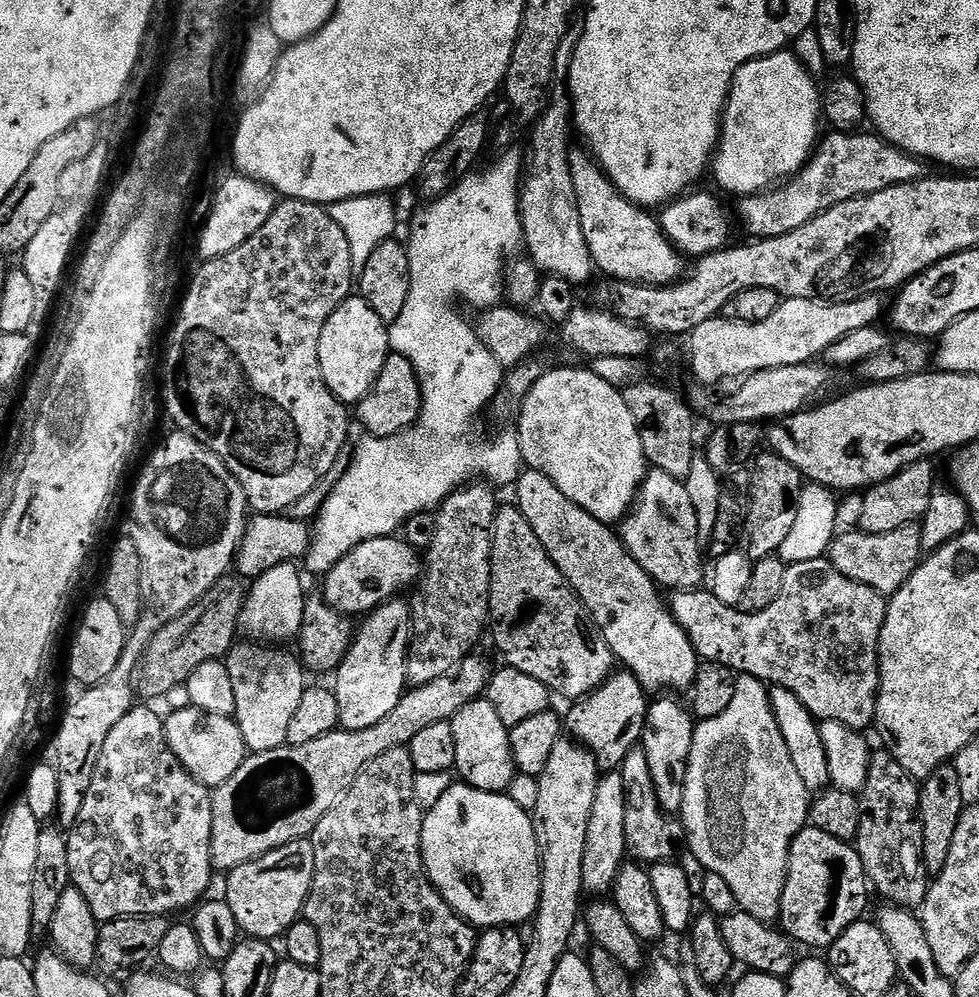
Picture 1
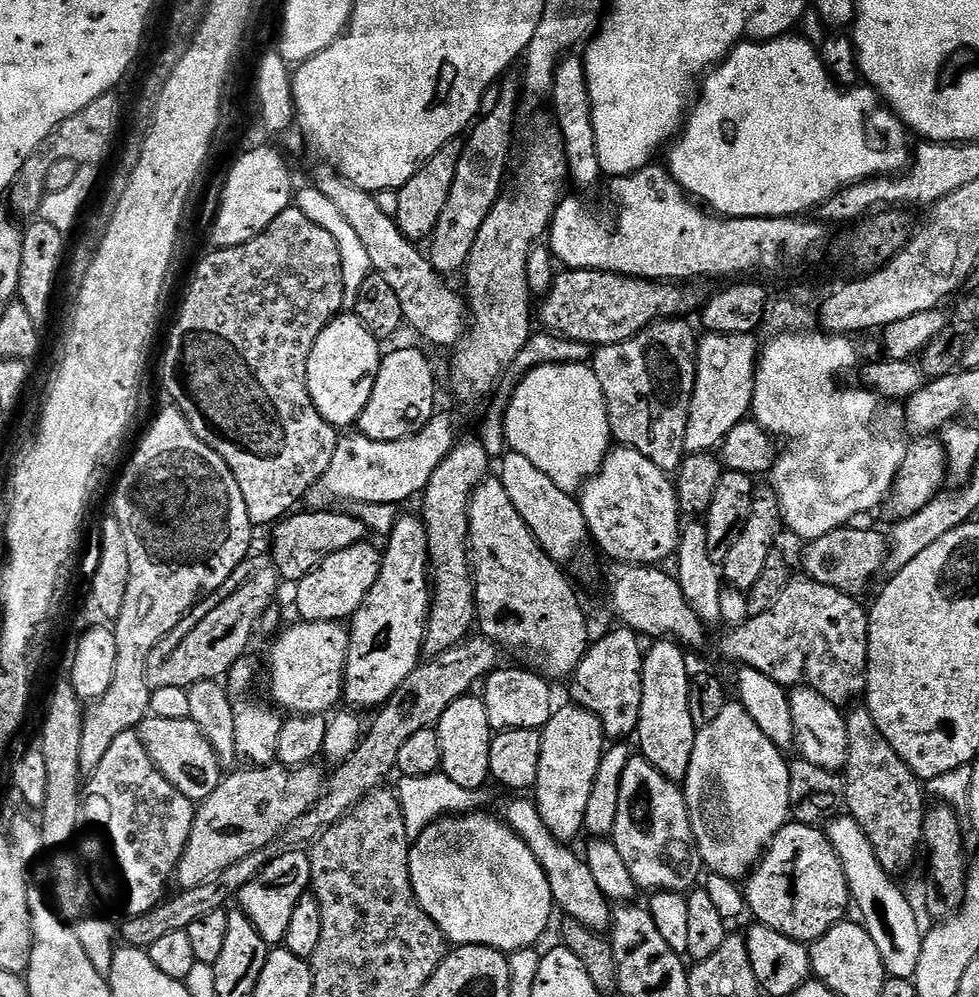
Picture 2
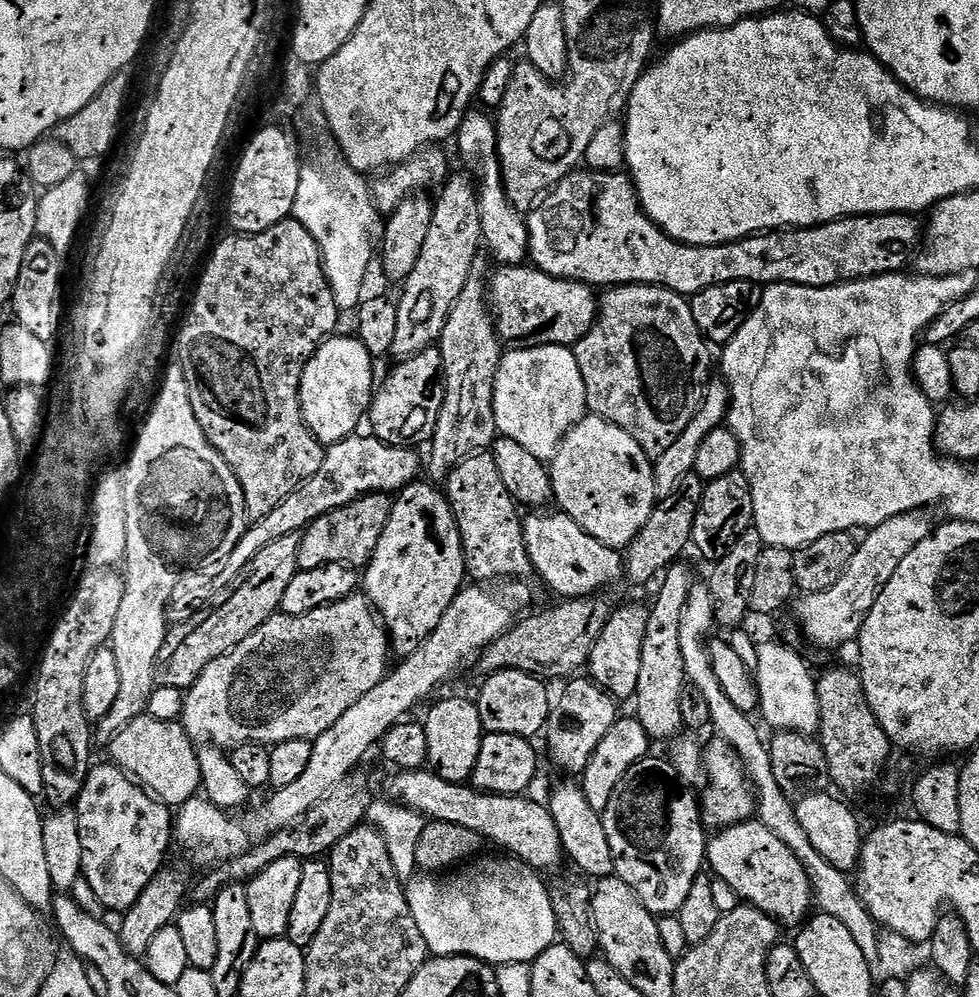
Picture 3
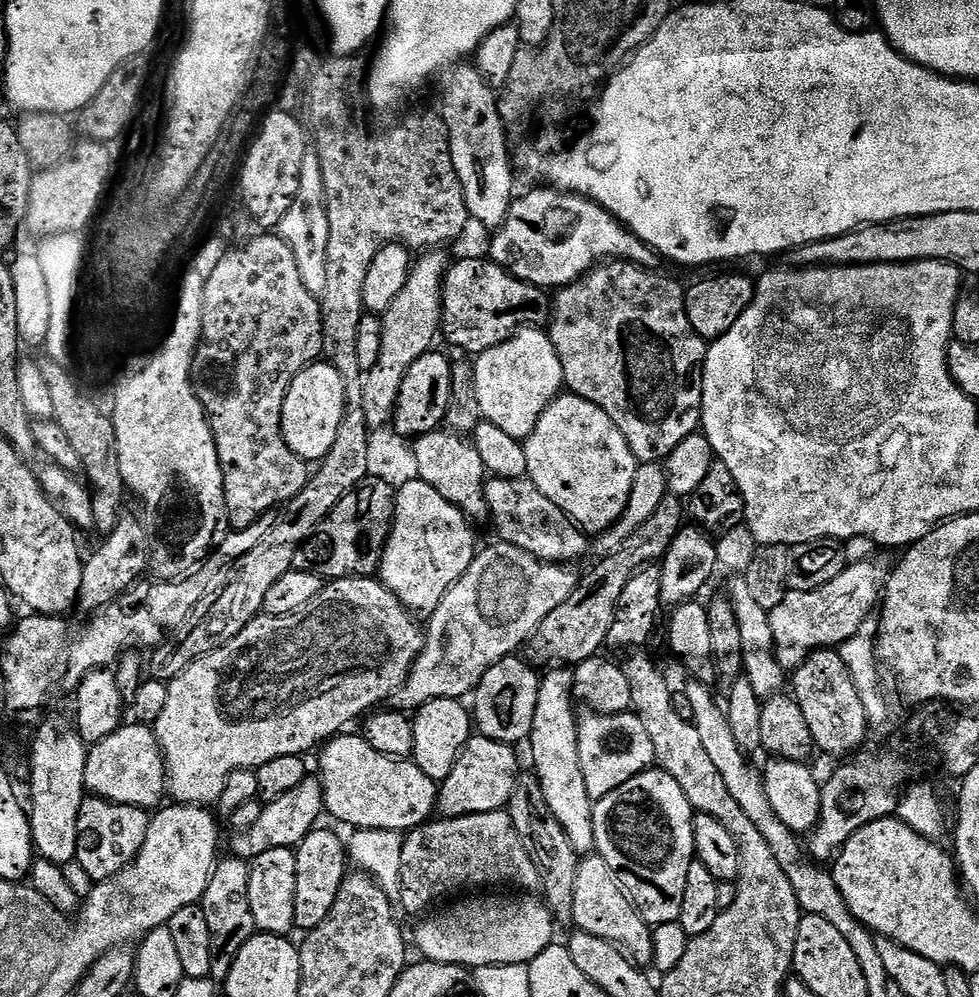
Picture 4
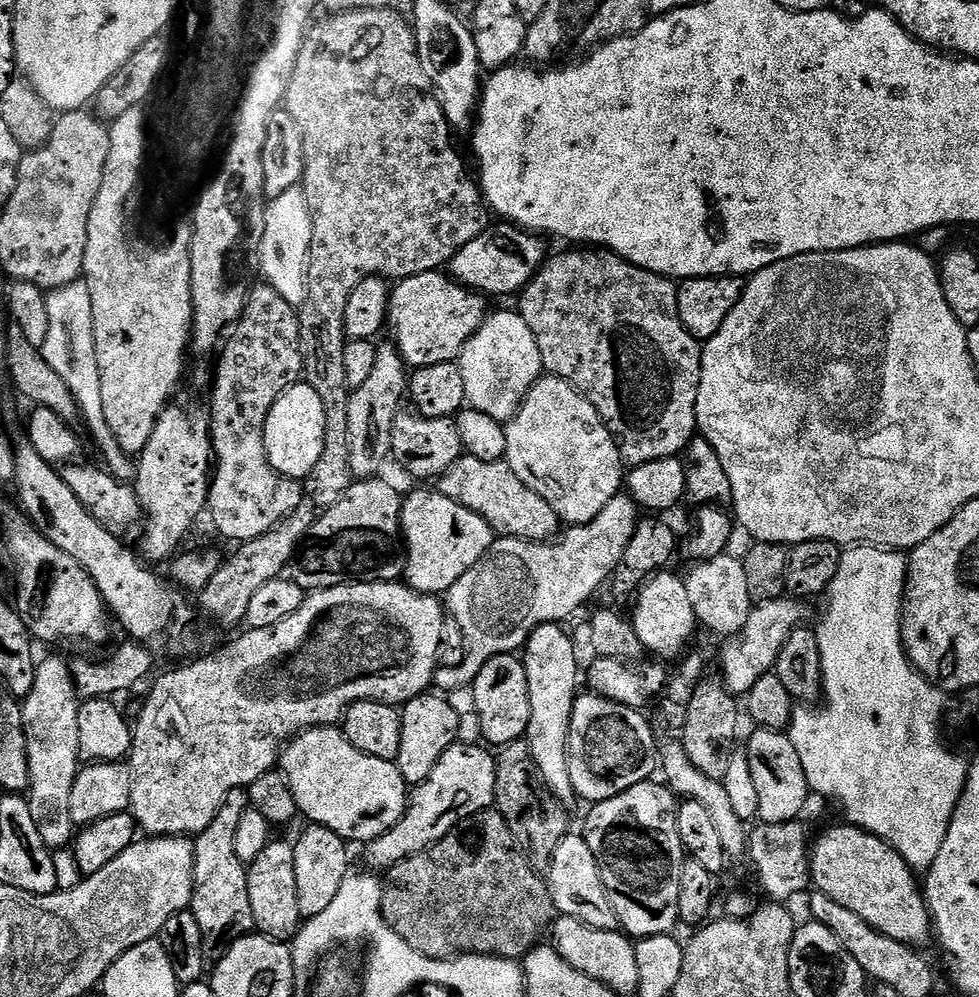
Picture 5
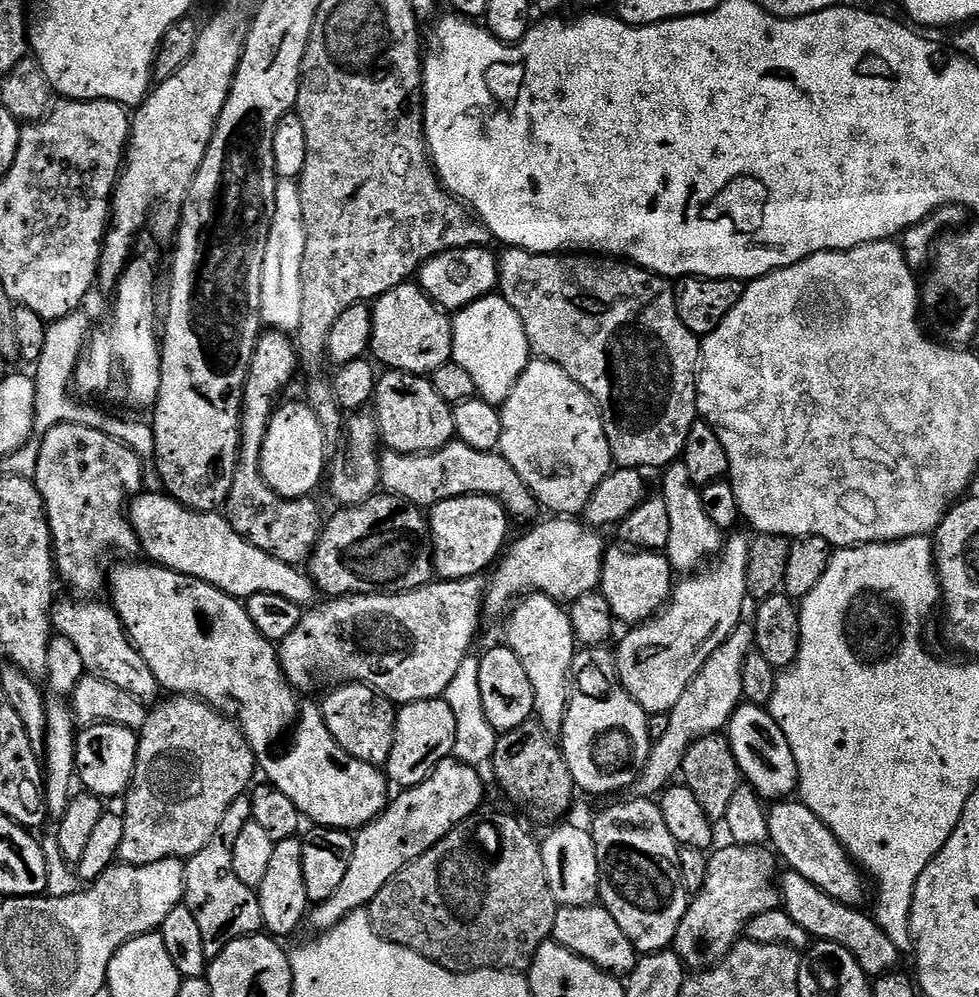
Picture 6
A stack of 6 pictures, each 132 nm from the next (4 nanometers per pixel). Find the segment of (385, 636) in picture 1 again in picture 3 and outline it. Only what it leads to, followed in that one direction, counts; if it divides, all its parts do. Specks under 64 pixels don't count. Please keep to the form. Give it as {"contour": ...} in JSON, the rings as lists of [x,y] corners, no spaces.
{"contour":[[[420,483],[407,484],[393,499],[386,530],[382,530],[382,538],[378,538],[378,546],[362,572],[363,595],[378,613],[387,631],[391,651],[395,655],[397,652],[400,658],[414,654],[414,650],[418,650],[418,646],[438,630],[442,614],[450,610],[454,598],[466,584],[464,543],[447,495],[441,489],[439,492],[435,483]]]}

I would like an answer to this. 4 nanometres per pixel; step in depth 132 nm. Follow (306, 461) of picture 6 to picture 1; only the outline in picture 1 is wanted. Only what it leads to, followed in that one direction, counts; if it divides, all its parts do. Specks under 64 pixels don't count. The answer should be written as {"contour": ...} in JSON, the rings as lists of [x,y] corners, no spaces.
{"contour":[[[353,294],[330,314],[326,326],[322,326],[322,338],[318,341],[318,362],[322,366],[322,378],[326,386],[346,405],[355,406],[371,390],[386,358],[390,354],[389,325],[384,323],[372,307],[360,295]]]}

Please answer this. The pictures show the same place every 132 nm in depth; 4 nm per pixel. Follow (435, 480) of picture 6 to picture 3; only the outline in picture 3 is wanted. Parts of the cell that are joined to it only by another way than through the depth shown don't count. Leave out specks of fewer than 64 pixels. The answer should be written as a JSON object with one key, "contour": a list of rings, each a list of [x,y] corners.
{"contour":[[[536,510],[525,515],[524,537],[528,557],[533,566],[533,571],[542,579],[552,592],[557,592],[557,597],[564,600],[576,600],[579,596],[595,596],[603,593],[603,588],[616,584],[626,572],[626,560],[617,549],[598,542],[574,518],[570,518],[559,510]]]}

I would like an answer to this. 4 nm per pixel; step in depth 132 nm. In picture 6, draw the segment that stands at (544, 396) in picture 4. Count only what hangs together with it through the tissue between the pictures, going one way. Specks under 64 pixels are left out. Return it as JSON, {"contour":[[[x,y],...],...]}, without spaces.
{"contour":[[[493,294],[459,309],[452,322],[451,363],[470,373],[476,387],[476,396],[487,404],[503,406],[510,398],[510,390],[522,378],[530,359],[530,349],[522,318],[503,296]]]}

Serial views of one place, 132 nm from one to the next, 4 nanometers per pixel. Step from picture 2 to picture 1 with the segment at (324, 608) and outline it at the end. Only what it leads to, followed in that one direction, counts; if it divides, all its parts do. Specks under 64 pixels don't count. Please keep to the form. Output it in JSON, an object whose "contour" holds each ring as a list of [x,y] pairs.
{"contour":[[[399,535],[383,536],[354,546],[354,550],[323,577],[324,603],[349,618],[360,618],[379,608],[384,601],[397,599],[404,591],[407,593],[422,575],[422,556],[400,539]]]}

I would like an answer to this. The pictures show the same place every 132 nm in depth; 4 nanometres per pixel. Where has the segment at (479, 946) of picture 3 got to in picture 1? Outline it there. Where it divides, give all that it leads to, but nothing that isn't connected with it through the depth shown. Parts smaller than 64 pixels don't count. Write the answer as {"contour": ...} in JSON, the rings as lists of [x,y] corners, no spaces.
{"contour":[[[453,782],[450,790],[438,798],[438,802],[424,812],[424,825],[422,826],[422,858],[424,868],[432,885],[442,894],[442,898],[456,911],[456,915],[467,920],[473,928],[483,930],[485,928],[506,928],[520,926],[523,920],[531,921],[536,914],[536,908],[540,904],[540,847],[536,841],[536,831],[532,825],[532,817],[518,802],[514,802],[503,792],[487,792],[472,788],[463,782]]]}

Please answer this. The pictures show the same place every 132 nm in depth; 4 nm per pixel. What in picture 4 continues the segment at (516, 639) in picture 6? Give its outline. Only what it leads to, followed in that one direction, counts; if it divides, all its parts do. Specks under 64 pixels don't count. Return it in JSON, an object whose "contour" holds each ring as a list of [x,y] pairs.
{"contour":[[[556,666],[540,676],[538,707],[534,709],[534,726],[526,744],[527,747],[532,747],[532,764],[536,767],[534,769],[536,781],[542,786],[542,794],[554,813],[554,818],[558,818],[562,830],[566,830],[566,838],[570,838],[570,846],[574,846],[578,854],[591,853],[596,846],[592,817],[594,801],[586,790],[586,778],[582,778],[582,762],[578,762],[578,708],[572,695],[572,672],[567,667]]]}

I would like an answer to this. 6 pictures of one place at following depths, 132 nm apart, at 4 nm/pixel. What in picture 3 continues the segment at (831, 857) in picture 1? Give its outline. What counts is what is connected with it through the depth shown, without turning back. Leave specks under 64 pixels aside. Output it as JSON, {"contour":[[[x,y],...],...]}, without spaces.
{"contour":[[[753,818],[743,820],[741,824],[731,824],[729,828],[717,831],[713,836],[716,837],[713,840],[711,837],[706,844],[706,864],[709,869],[712,867],[710,872],[715,879],[729,884],[734,894],[738,894],[743,903],[762,910],[781,926],[787,926],[787,924],[800,926],[809,919],[814,908],[814,897],[808,872],[794,854],[794,850],[790,850],[790,846],[786,846],[786,842],[782,842],[782,838],[774,834],[774,830],[761,824],[759,819]]]}

